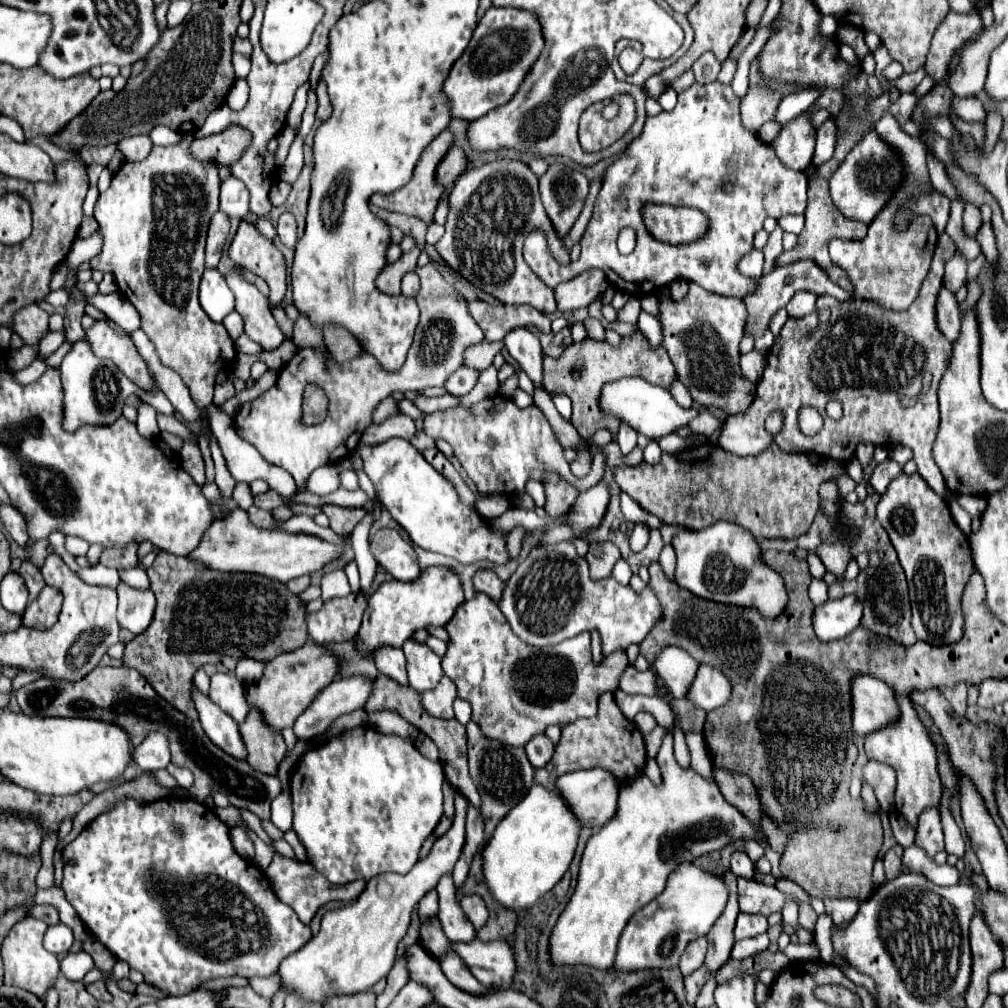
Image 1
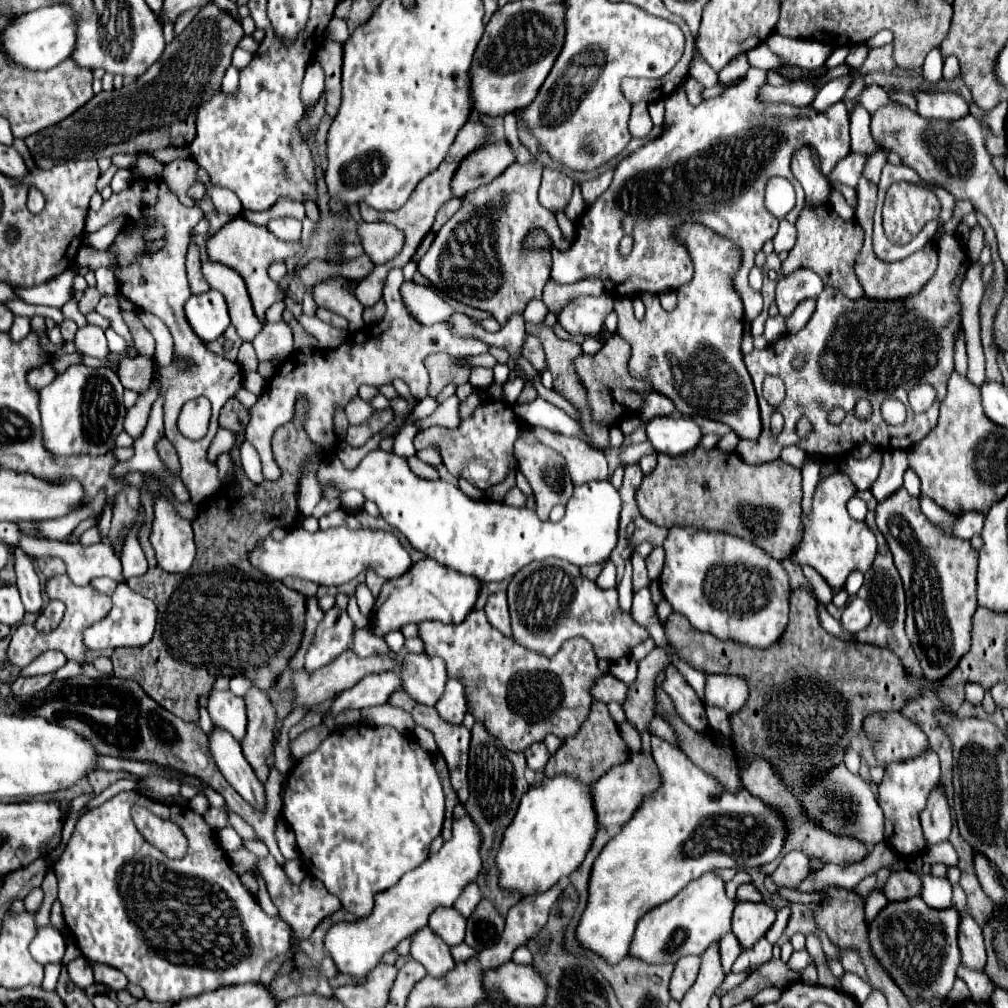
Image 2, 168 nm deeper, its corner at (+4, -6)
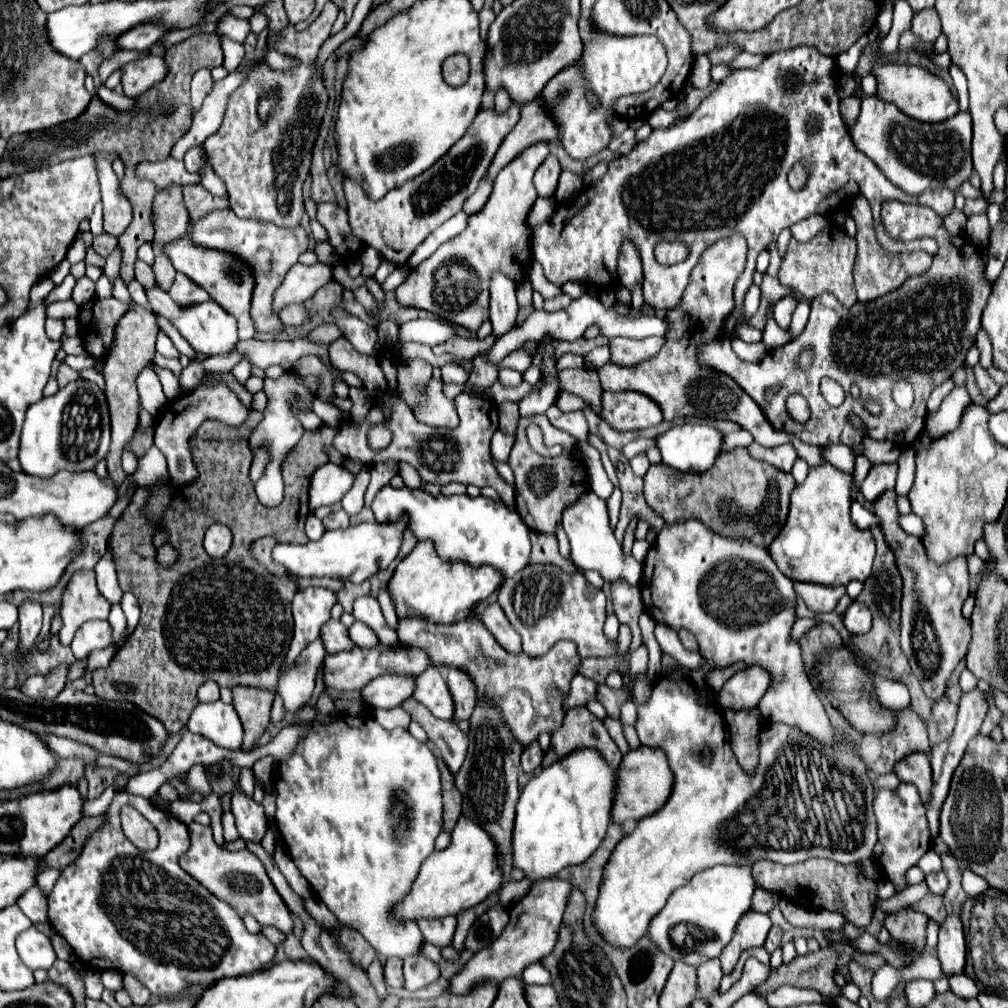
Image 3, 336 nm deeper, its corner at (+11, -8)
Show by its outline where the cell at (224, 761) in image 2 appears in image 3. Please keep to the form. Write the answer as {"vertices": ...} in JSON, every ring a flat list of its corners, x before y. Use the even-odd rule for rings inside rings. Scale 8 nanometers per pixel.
{"vertices":[[235,784,235,788,233,788,231,812,235,816,239,836,243,840,261,842,261,838,267,830,267,818,263,812,263,804,257,804,251,796,247,796,239,784]]}

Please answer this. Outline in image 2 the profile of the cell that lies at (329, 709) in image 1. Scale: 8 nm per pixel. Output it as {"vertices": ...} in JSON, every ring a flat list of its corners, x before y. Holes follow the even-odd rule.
{"vertices":[[388,670,388,672,380,672,380,674,370,674,370,676,362,678,350,690,342,692,334,700,330,712,340,714,350,708,362,710,362,708,370,708,370,706,382,706,388,702,388,698,396,690,402,690,402,680,400,680,398,672]]}

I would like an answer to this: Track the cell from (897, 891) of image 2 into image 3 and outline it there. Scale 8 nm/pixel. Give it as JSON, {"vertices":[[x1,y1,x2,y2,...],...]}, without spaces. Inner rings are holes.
{"vertices":[[901,908,885,916,885,928,889,934,897,934,897,938,901,938,901,942,911,950,917,950,917,954,925,948,925,924,925,914,913,908]]}

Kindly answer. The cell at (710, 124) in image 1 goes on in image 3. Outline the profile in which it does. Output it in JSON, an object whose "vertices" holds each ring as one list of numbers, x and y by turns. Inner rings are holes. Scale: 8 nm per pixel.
{"vertices":[[809,46,769,54,759,68,735,70,729,78,725,78,687,120,677,122,665,130,655,130,647,140,637,142,629,154,609,164,609,170,601,182,597,182,593,188,581,190,581,194,571,204,557,206,553,216,533,232,533,258,543,266,547,280,557,286,569,280,579,280,593,284,595,288,607,288,617,280,617,256,621,252,623,242,629,240,635,244,643,262,645,302,655,308,667,310,679,302,679,296,687,286,689,272,697,264,701,250,705,250,719,238,727,238,739,232,745,236,749,246,747,268,734,287,735,311,741,312,745,292,753,282,753,270,759,252,767,250,769,244,777,240,783,228,815,212,825,212,827,196,841,194,863,194,869,200,877,240,887,254,901,254,913,250,925,250,929,254,935,254,937,242,932,238,924,238,919,242,899,242,889,238,879,220,881,202,893,198,899,202,927,204,941,216,947,216,953,210,953,192,929,190,919,196,909,196,901,188,893,186,893,182,889,182,885,174,877,170,877,166,873,166,873,162,869,162,869,158,865,158,853,146,849,130,839,116,839,98,835,92,837,82,831,74,835,70,833,66,835,62,831,58],[811,118,817,120,815,132,807,130,807,122],[795,162,805,164,809,170,807,186,801,190,793,190,787,184,787,172],[659,242,683,242,689,254,679,264,663,266,653,254]]}

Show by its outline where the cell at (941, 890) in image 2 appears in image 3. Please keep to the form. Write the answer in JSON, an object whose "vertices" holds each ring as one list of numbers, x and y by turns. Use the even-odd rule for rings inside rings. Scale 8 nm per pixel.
{"vertices":[[929,918,929,922,927,922,927,948,929,950,935,950,935,946,937,946,937,932,939,932,939,922]]}

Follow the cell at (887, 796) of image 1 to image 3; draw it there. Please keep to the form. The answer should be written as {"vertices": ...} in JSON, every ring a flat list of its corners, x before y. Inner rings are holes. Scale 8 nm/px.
{"vertices":[[881,774,875,778,873,782,875,788,897,788,899,786,899,780,895,778,895,774]]}

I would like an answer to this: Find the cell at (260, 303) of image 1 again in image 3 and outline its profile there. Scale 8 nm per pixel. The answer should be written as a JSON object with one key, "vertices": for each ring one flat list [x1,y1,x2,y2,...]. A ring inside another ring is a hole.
{"vertices":[[187,238,171,242,165,248,165,252,171,258,171,262,173,262,177,272,183,272,195,284,205,288,209,292,209,296,219,306,223,306,231,316,237,318,239,340,251,340,255,336,255,328,253,328,253,322,249,318,249,304,251,304,251,292,253,292,253,276,251,276,249,266,243,260,239,260,233,254,225,254,225,252,217,252,217,250,207,250,207,248,195,246]]}

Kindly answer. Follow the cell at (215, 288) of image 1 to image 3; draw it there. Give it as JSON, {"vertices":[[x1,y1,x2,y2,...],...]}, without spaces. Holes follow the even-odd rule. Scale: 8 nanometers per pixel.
{"vertices":[[157,286,147,292,147,298,149,298,149,304,153,306,153,310,157,314,165,316,181,332,181,336,191,344,191,348,195,352,203,352,207,356,229,354,233,350,233,346,237,344,237,340,239,340,235,318,231,314,227,314,215,300,207,300,207,302,201,302,201,304,177,306,177,302,173,302,173,298]]}

